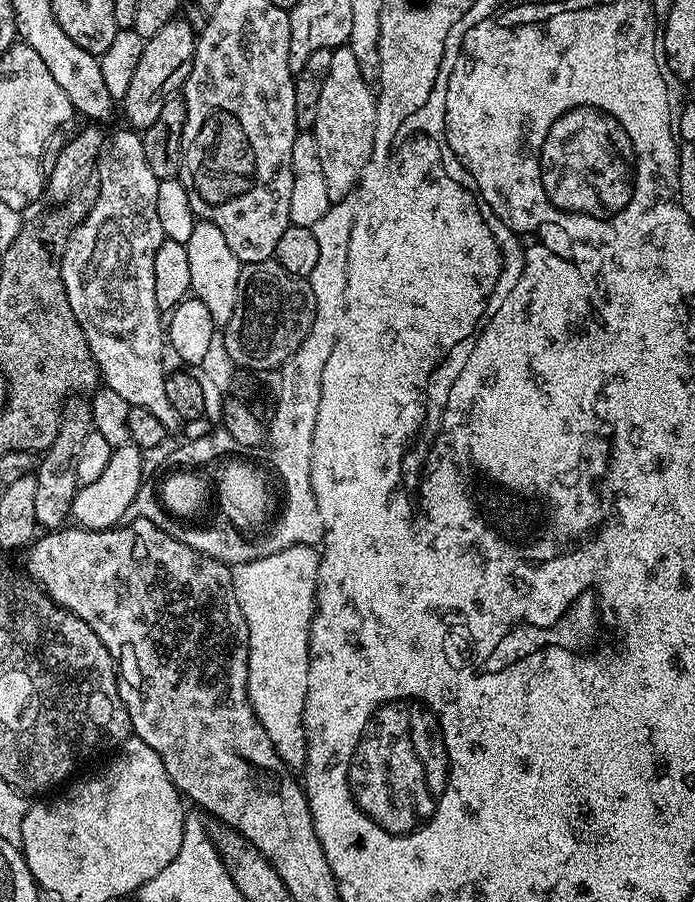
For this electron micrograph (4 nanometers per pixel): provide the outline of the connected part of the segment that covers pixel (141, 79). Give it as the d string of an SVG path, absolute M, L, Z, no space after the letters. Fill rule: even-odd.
M177 18L166 22L166 26L158 30L158 34L144 41L142 59L134 69L134 78L122 101L124 116L132 123L129 125L133 129L149 128L158 119L162 106L166 106L166 102L183 89L194 62L197 35L197 29L192 29L190 21Z

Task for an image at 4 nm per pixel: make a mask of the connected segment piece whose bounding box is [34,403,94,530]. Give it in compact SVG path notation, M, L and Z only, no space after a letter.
M69 403L62 413L58 438L45 448L34 468L36 489L34 490L34 518L37 525L44 530L55 530L65 527L72 515L72 503L76 497L78 482L78 454L82 451L82 441L86 434L94 431L92 410L87 403Z

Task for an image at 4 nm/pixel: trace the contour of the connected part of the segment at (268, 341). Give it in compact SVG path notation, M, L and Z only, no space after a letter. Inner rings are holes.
M274 258L243 265L238 278L238 302L230 322L222 328L235 367L252 374L279 369L310 334L315 313L314 294L305 277L282 270Z

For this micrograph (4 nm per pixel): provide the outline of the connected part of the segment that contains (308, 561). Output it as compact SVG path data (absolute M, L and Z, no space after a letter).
M299 544L251 559L232 568L234 594L248 623L248 701L285 764L289 769L300 770L308 756L308 739L304 736L304 707L308 689L308 643L312 615L316 613L320 552L313 545Z

